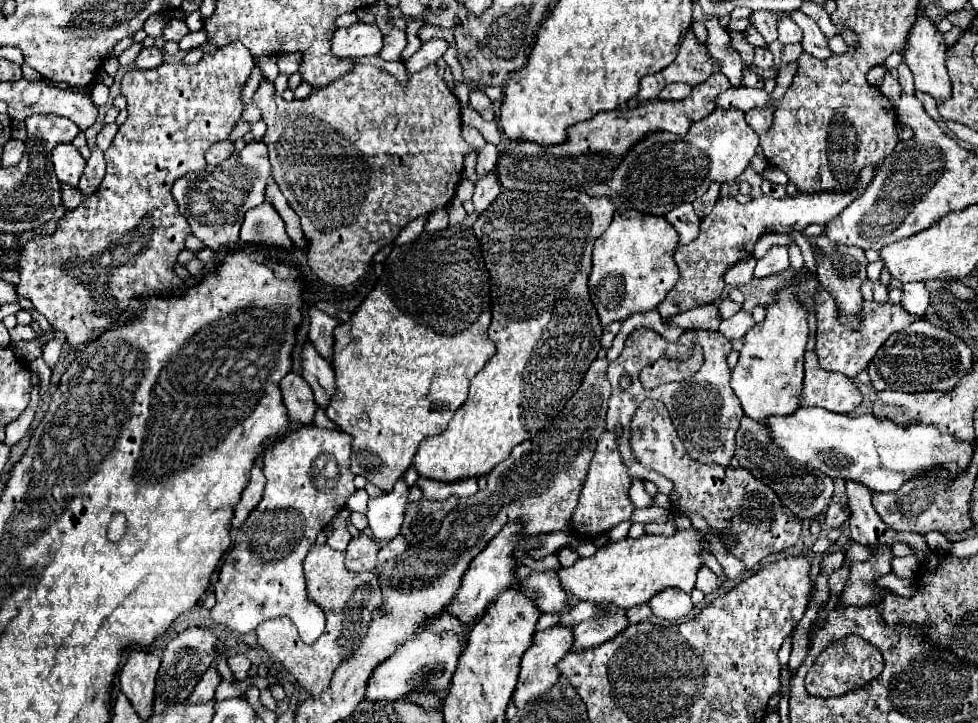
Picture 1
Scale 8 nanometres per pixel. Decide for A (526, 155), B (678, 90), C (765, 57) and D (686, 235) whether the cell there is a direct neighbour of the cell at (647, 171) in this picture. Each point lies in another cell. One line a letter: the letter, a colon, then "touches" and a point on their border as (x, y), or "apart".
A: touches (652, 134)
B: apart
C: apart
D: touches (678, 206)

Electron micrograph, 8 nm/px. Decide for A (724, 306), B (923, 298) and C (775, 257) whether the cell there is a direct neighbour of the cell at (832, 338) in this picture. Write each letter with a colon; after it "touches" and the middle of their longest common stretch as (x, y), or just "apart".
A: apart
B: touches (909, 313)
C: apart

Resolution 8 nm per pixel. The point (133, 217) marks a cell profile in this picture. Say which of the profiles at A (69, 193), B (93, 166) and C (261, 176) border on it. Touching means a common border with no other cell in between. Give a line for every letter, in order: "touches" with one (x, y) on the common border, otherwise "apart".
A: touches (75, 207)
B: touches (103, 177)
C: touches (175, 199)

